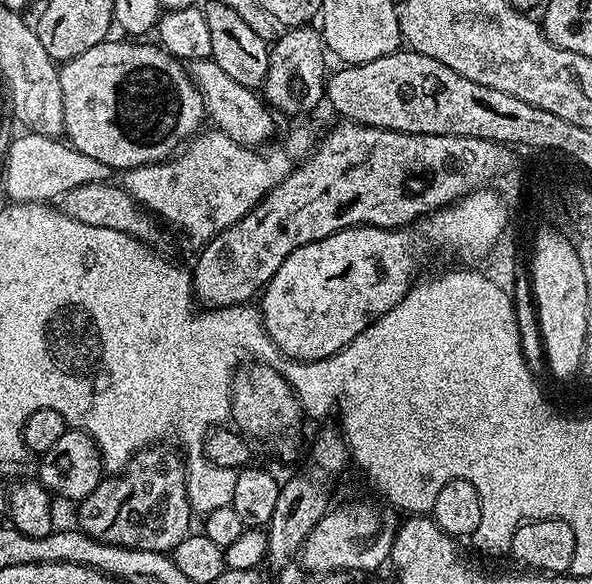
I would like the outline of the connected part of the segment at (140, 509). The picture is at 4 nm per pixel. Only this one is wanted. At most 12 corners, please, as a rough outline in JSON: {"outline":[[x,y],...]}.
{"outline":[[153,445],[79,500],[79,530],[170,553],[193,530],[179,450]]}

